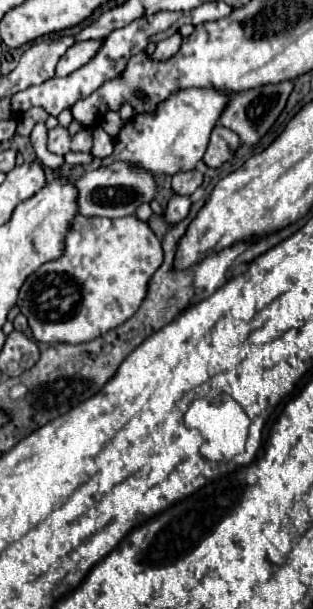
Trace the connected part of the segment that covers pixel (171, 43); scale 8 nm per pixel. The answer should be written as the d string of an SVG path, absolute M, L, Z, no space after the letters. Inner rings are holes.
M177 32L177 34L173 34L171 38L167 38L167 40L161 40L159 44L157 44L157 50L151 54L151 58L155 58L155 60L167 60L167 58L171 58L177 50L179 50L179 46L181 46L181 34Z

